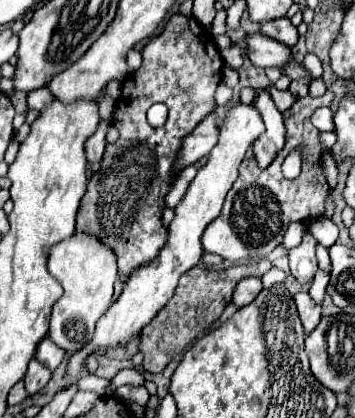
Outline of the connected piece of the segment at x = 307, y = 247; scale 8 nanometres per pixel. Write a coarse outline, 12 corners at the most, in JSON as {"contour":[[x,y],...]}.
{"contour":[[308,224],[302,242],[292,248],[290,272],[300,284],[318,270]]}

